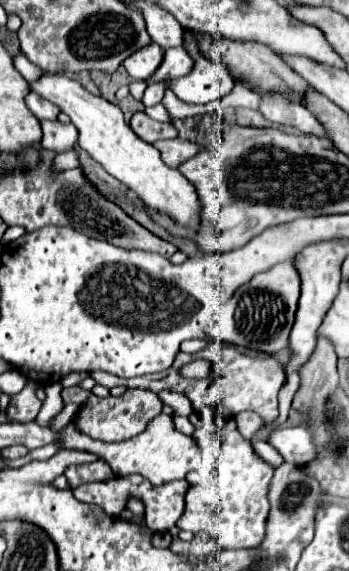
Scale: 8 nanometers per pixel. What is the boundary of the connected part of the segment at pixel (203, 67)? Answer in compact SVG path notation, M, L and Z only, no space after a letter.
M194 32L184 34L184 48L194 58L194 70L178 80L172 80L172 92L186 104L208 104L230 94L234 86L232 76L224 68L202 56Z

